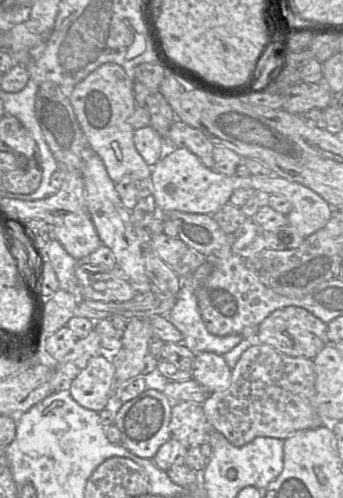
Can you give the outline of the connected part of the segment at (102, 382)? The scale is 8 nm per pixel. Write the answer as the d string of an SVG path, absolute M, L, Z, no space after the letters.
M103 355L95 356L66 389L78 404L100 412L115 396L115 367Z

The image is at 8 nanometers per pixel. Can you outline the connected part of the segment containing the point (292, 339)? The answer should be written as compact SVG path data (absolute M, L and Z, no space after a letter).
M286 306L270 313L259 325L256 343L270 345L291 357L313 359L327 344L327 324L308 310L298 306Z

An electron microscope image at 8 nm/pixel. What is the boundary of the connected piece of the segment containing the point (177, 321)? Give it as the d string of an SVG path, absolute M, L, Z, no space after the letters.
M182 281L179 301L176 301L167 317L182 334L183 340L178 344L188 347L195 354L213 352L223 355L244 339L240 334L211 334L202 320L193 286L185 285Z

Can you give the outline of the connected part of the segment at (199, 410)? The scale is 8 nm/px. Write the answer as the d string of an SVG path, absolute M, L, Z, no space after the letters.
M195 401L174 402L169 426L171 438L177 439L186 447L204 444L213 431L202 403Z

